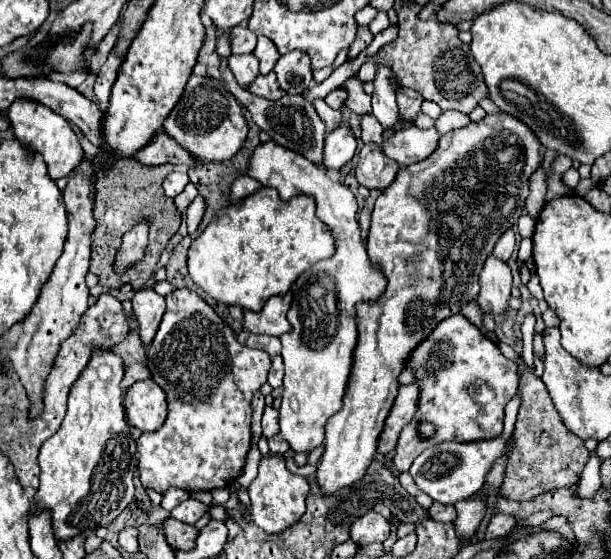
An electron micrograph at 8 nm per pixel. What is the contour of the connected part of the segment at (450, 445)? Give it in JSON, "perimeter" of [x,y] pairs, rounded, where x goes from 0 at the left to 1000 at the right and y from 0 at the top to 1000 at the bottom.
{"perimeter":[[[843,705],[830,726],[827,726],[827,769],[820,784],[807,787],[787,787],[784,794],[755,794],[755,791],[728,791],[715,794],[709,801],[699,801],[692,812],[686,812],[669,841],[686,877],[692,877],[699,887],[705,887],[718,902],[745,902],[751,894],[771,891],[777,880],[784,880],[794,866],[794,852],[804,841],[807,826],[820,809],[827,805],[827,787],[836,780],[843,762],[843,744],[849,733],[853,712]]]}

